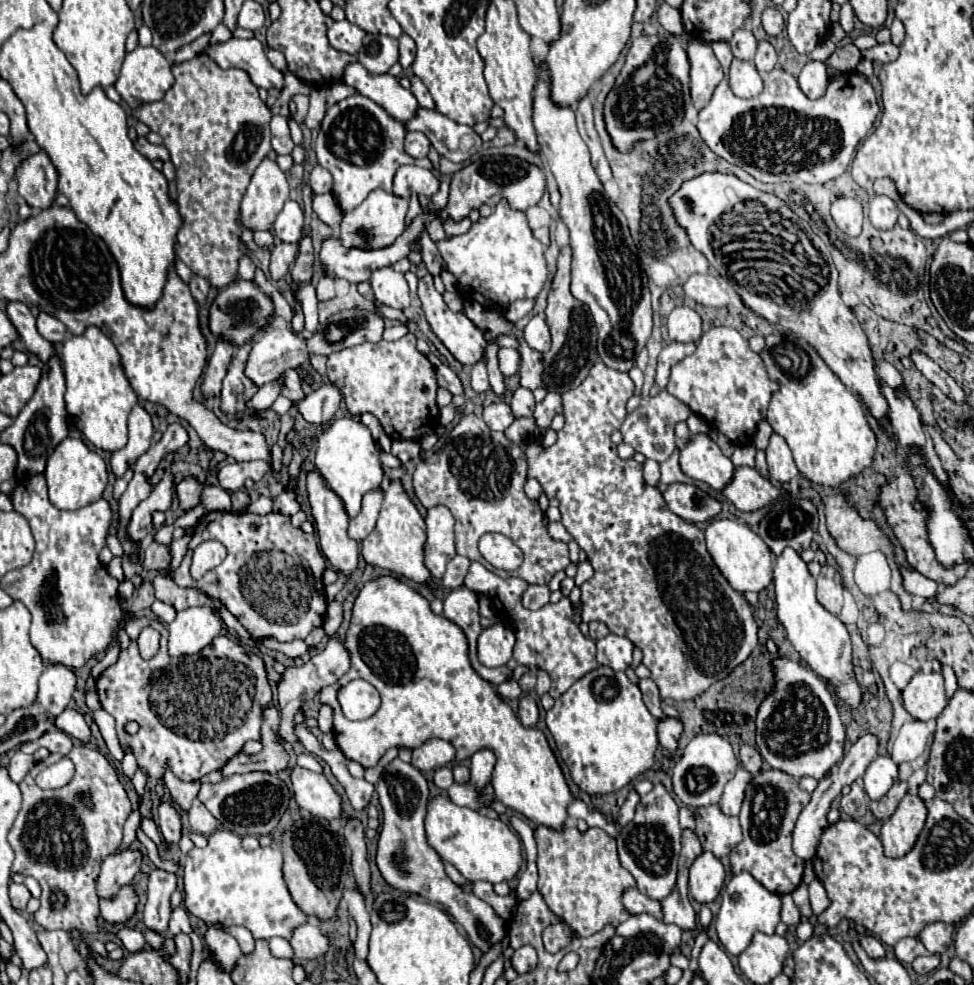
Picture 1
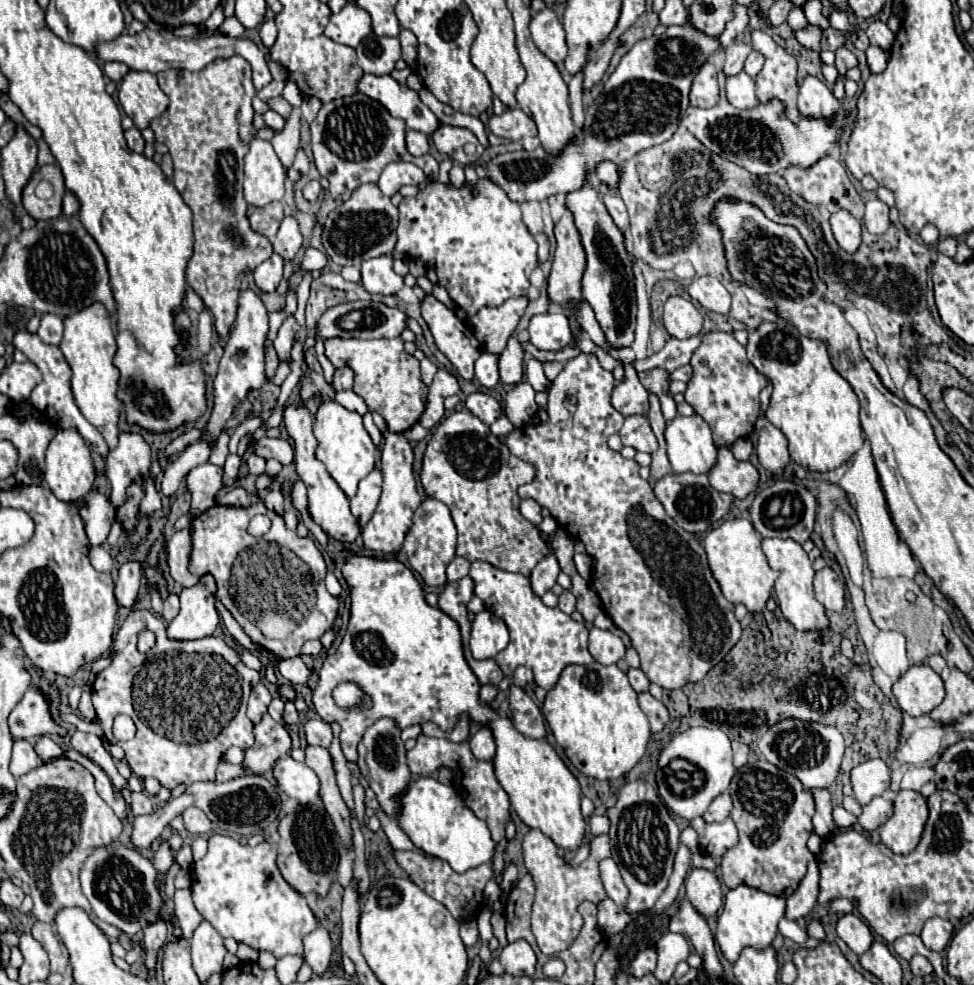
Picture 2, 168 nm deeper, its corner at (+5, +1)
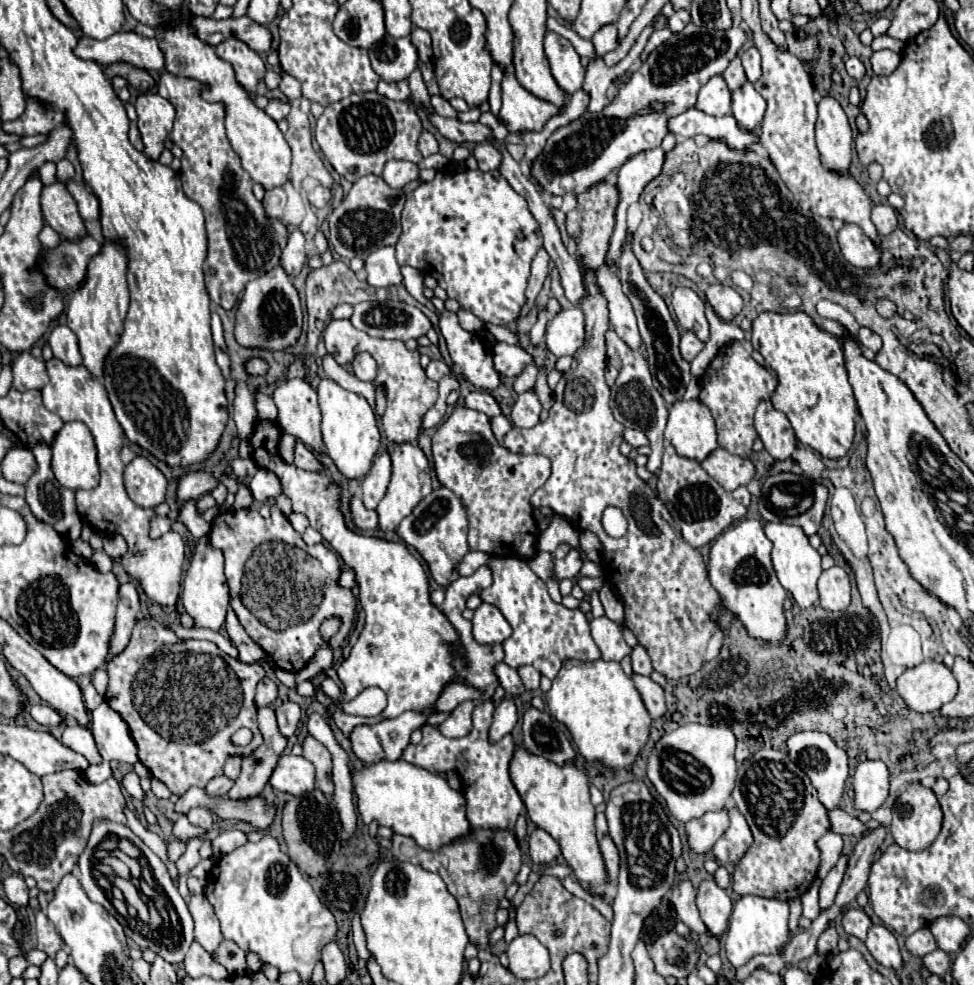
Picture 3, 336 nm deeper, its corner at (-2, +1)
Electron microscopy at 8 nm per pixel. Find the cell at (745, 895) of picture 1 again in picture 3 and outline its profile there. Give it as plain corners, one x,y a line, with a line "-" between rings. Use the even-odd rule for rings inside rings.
756,895
740,897
734,905
728,933
726,933
726,955
734,967
746,965
754,955
780,953
790,941
788,931
788,903
780,899
764,899

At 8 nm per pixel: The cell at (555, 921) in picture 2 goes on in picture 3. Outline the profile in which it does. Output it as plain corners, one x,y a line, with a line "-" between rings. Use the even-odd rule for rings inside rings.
534,829
528,837
528,847
530,847
530,859
536,865
552,863
560,855
558,843
542,829

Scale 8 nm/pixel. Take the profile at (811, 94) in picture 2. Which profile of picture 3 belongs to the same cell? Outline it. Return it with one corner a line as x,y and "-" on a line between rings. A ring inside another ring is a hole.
822,97
818,103
816,145
824,169
846,175
852,161
852,131
836,99

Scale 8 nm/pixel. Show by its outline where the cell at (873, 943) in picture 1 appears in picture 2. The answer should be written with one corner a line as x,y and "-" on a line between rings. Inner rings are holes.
843,915
837,923
837,935
857,953
863,955
873,945
871,929
857,915

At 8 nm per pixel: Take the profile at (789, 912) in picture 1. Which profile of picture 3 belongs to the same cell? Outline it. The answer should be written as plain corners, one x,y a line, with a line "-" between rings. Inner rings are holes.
812,885
804,895
802,895
802,915
808,917
810,921
814,921
820,915
820,907
818,907
818,885

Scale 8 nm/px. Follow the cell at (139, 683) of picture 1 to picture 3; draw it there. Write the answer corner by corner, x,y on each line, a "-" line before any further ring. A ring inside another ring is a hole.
140,619
132,631
132,639
128,647
114,657
108,665
108,691
106,699
108,705
122,715
122,719
128,723
130,733
138,745
138,759
148,767
148,771
160,779
172,793
182,795
192,785
206,787
206,783
222,775
224,761
232,755
246,757
256,747
262,745
262,735
256,725
256,705
254,705
254,693
256,683
264,677
264,669
260,663
242,665
238,661
228,663
224,659
224,653
216,647
212,641
196,641
196,639
178,639
168,627
158,623
156,619
-
196,673
196,675
194,675
-
168,689
178,689
178,695
172,693
166,697
-
240,727
248,727
254,733
254,739
246,747
234,747
230,743
230,737

